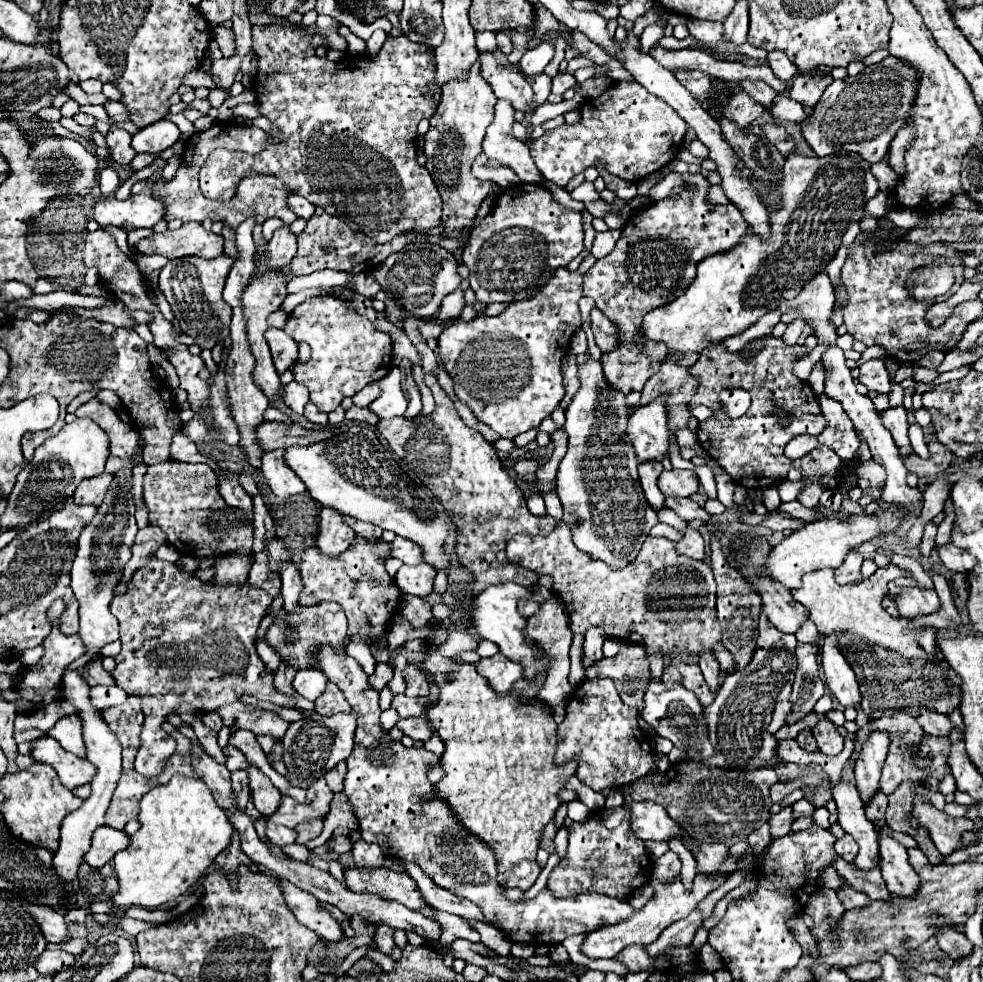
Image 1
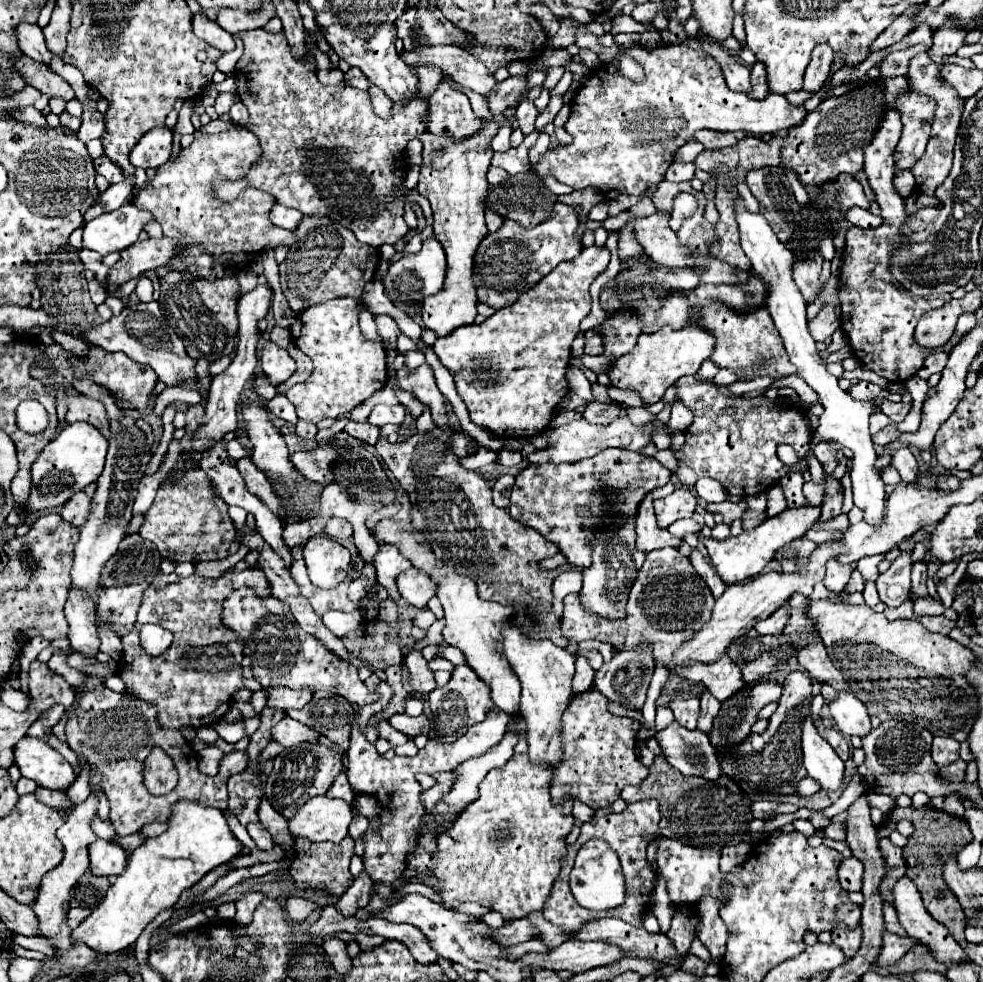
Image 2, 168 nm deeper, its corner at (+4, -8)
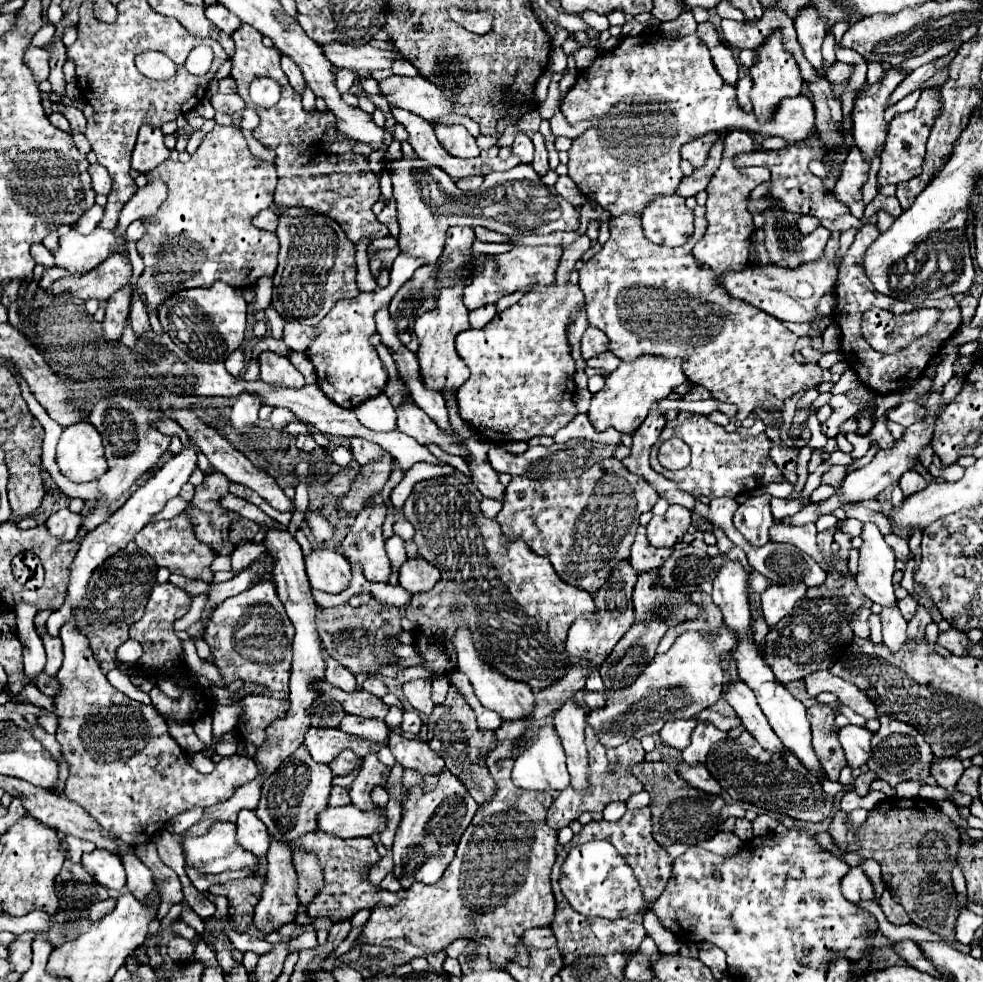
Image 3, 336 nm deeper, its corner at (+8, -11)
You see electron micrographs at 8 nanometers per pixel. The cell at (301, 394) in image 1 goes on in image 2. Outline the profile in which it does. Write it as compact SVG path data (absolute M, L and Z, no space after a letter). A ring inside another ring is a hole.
M276 395L274 399L268 401L268 409L278 417L278 419L284 419L292 425L298 423L298 415L296 415L296 407L284 397L284 395Z

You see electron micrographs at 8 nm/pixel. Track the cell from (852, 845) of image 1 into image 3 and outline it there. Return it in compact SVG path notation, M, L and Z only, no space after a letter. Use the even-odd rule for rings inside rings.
M852 868L842 880L842 894L846 900L858 904L864 900L874 900L874 888L862 868Z

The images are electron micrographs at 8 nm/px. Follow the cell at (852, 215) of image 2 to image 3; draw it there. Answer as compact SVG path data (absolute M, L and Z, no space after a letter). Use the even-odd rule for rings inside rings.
M816 132L812 136L808 136L806 140L800 142L800 146L788 146L784 150L778 152L748 152L748 154L738 154L734 158L734 166L738 170L748 168L748 166L766 166L772 172L770 178L770 188L764 200L748 200L748 210L750 214L762 214L766 210L772 208L772 202L768 200L776 200L778 206L786 212L794 212L794 214L810 214L816 218L836 218L840 214L848 214L848 208L840 202L836 202L834 194L828 194L822 186L822 180L816 178L810 170L808 164L810 160L822 160L824 158L824 148L820 138L816 138Z

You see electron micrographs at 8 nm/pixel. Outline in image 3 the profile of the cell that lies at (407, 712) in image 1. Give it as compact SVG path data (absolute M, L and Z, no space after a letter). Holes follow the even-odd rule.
M390 734L388 748L402 768L416 770L418 774L440 774L444 772L444 760L430 750L426 742L408 742L396 734Z

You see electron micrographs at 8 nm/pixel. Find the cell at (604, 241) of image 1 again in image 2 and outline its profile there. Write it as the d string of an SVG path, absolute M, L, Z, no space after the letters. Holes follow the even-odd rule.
M586 247L576 259L560 263L536 287L520 295L512 307L496 311L482 325L458 327L448 337L436 339L434 353L452 373L472 423L500 439L528 439L548 427L552 411L568 393L564 373L580 321L590 313L588 289L608 261L606 247Z

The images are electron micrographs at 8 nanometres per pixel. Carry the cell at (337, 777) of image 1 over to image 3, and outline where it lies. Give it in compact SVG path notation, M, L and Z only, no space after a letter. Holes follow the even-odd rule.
M334 786L332 788L332 794L330 794L330 804L328 806L348 806L350 804L350 796L348 796L348 790L346 788L340 788L340 786Z

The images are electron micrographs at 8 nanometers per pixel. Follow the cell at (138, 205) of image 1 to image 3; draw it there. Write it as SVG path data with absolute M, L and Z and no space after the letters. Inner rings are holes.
M96 228L92 234L74 234L70 230L68 234L60 236L58 248L52 252L56 268L68 270L68 272L88 272L96 268L104 258L112 254L110 246L114 242L114 232Z

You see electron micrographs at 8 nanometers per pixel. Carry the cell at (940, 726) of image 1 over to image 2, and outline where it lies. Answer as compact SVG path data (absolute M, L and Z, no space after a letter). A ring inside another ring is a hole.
M934 737L934 741L932 741L932 759L940 767L950 765L958 759L958 749L960 749L960 743L956 743L956 739L952 739L952 737Z

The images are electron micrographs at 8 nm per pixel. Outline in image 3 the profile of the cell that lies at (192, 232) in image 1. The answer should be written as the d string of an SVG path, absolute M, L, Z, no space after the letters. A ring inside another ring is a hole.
M112 254L100 266L82 276L68 276L52 282L46 292L52 292L54 296L70 294L84 302L90 298L108 300L116 290L120 290L120 286L128 284L130 278L132 278L130 260L126 256Z

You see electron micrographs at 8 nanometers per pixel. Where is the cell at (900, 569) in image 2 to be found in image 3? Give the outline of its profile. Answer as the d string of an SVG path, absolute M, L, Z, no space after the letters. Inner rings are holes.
M888 608L882 612L882 636L890 652L898 652L906 642L906 620L898 608Z

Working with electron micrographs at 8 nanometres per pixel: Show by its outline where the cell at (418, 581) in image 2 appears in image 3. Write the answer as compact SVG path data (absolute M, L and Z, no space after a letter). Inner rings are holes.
M420 556L408 558L398 572L400 586L404 586L412 594L430 590L438 582L438 578L440 578L440 570Z

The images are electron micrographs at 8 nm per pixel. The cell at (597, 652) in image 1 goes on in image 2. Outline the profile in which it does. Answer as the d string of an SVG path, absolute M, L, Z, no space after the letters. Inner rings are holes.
M578 655L576 659L576 675L574 675L574 681L572 681L572 689L574 693L582 693L582 691L588 691L592 687L592 681L594 681L594 669L590 667L590 661L582 655Z

